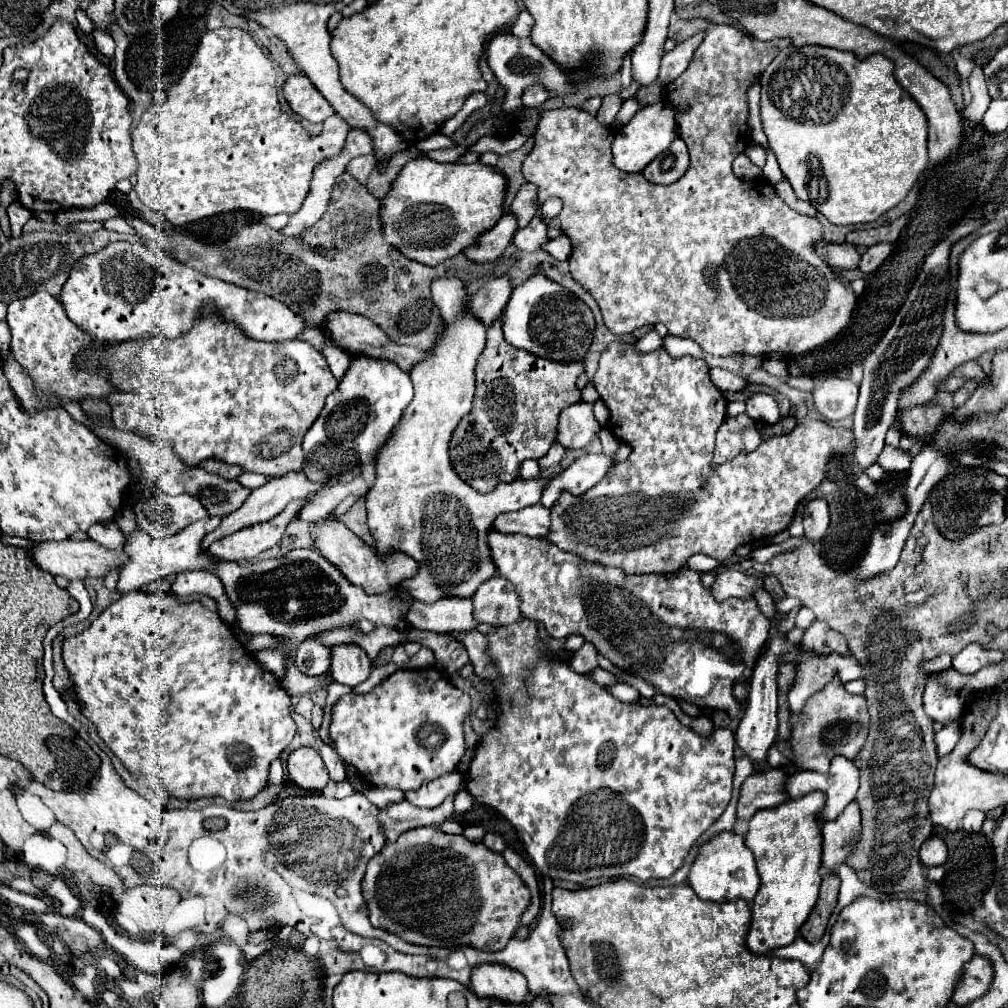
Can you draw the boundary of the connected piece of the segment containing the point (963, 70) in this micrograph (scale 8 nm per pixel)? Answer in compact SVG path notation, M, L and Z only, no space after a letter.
M959 51L953 53L953 58L960 77L962 79L968 79L971 75L971 71L973 71L973 67L975 67L975 62L963 57Z

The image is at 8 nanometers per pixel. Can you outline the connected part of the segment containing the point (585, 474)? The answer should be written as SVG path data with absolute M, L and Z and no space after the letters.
M607 427L601 431L601 443L603 443L603 453L585 453L579 459L575 459L567 469L563 469L559 475L549 479L543 495L541 495L541 505L543 507L553 507L557 499L561 497L563 491L571 495L583 495L591 487L595 487L607 473L609 465L613 463L613 453L617 451L617 439L611 435Z

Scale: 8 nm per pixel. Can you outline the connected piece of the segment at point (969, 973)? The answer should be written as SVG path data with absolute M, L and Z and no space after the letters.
M973 957L969 963L965 963L963 975L953 991L951 1001L957 1007L965 1007L967 1003L979 999L989 989L991 981L993 981L993 969L991 969L989 961L983 957L981 959Z

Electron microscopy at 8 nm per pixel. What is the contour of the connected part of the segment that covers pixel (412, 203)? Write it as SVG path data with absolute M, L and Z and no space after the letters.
M429 157L411 159L395 179L391 193L381 201L383 235L387 243L395 245L409 259L435 267L441 261L471 247L471 243L475 243L479 235L489 231L499 221L499 217L505 213L505 191L507 179L497 167L489 167L483 163L437 163Z

